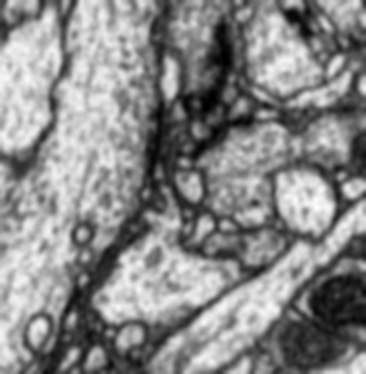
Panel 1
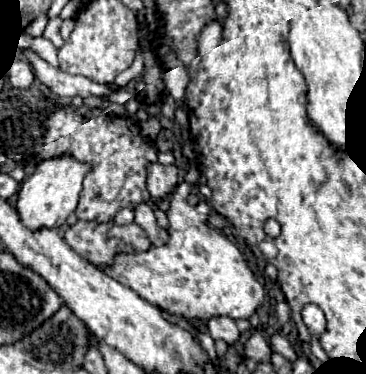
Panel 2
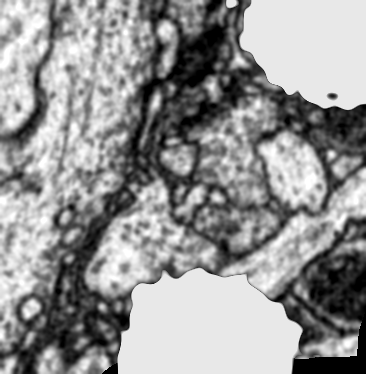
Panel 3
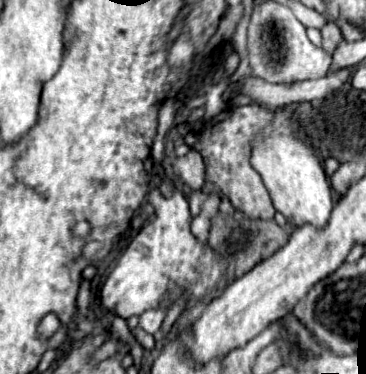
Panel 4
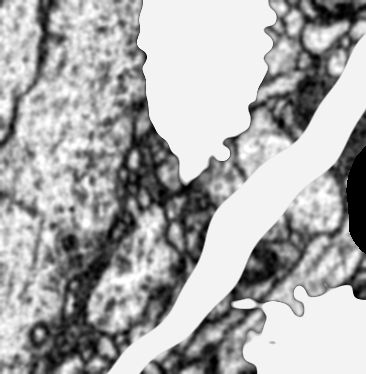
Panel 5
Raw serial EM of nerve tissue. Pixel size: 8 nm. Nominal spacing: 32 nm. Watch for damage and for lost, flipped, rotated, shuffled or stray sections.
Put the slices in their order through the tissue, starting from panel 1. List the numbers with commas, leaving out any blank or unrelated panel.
1, 2, 3, 4, 5

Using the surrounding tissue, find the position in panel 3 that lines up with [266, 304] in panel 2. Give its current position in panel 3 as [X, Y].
[82, 290]

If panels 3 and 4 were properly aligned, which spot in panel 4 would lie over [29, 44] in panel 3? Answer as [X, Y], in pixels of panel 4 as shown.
[36, 62]

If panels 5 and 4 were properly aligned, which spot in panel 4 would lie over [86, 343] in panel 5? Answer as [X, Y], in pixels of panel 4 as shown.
[100, 327]

